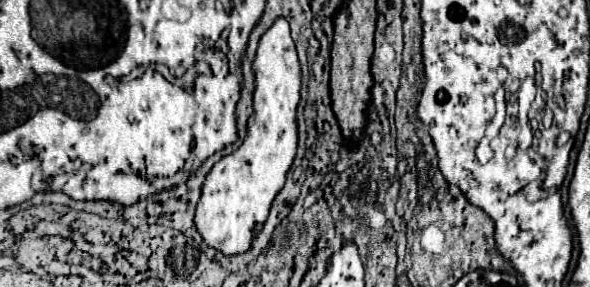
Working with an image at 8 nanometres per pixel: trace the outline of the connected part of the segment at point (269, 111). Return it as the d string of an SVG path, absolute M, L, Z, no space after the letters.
M278 17L274 25L260 37L252 71L254 115L248 119L246 137L234 153L224 155L208 171L194 215L196 229L204 243L222 251L224 255L238 255L250 247L254 227L266 221L270 203L284 187L286 173L296 155L296 105L300 101L302 81L296 47L284 17Z

